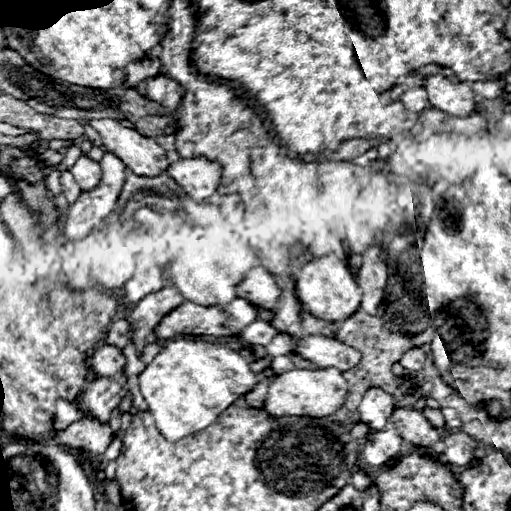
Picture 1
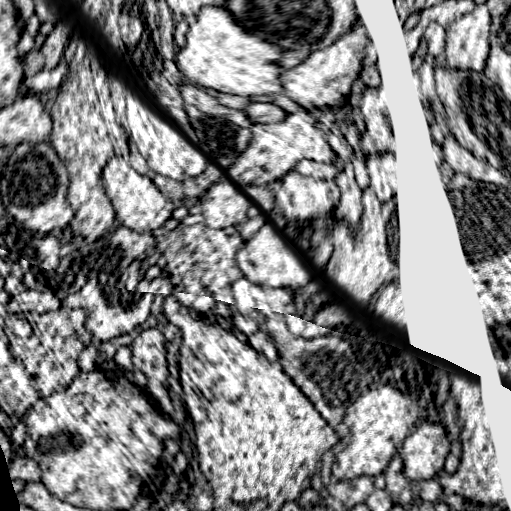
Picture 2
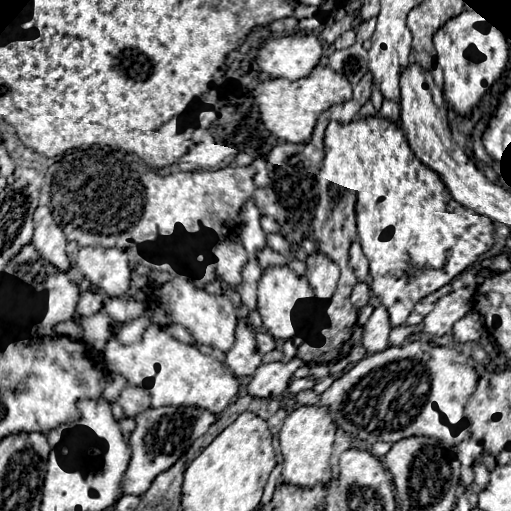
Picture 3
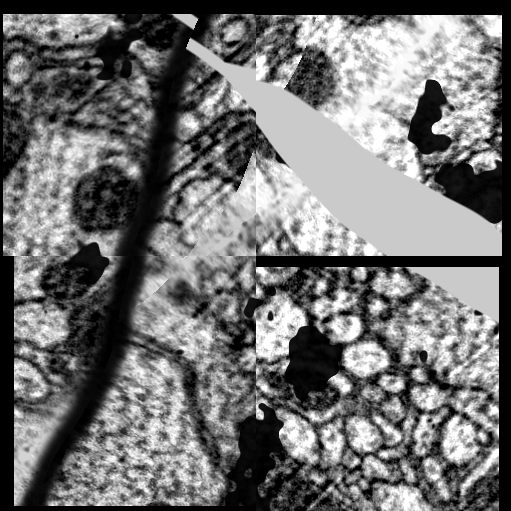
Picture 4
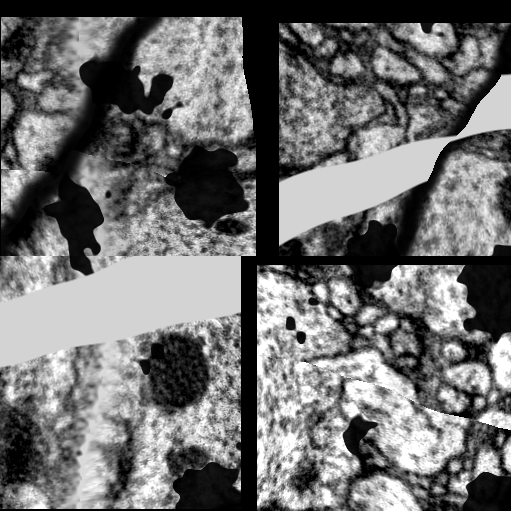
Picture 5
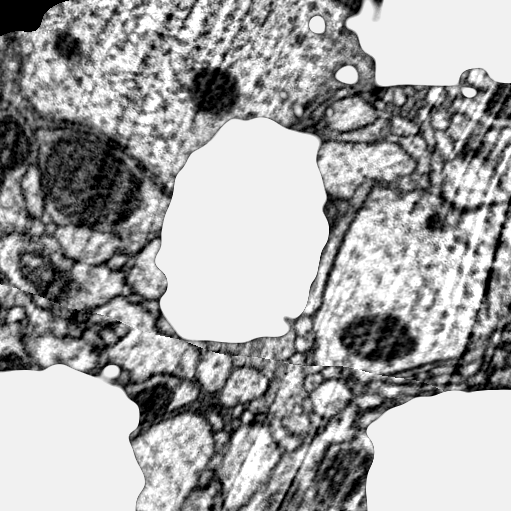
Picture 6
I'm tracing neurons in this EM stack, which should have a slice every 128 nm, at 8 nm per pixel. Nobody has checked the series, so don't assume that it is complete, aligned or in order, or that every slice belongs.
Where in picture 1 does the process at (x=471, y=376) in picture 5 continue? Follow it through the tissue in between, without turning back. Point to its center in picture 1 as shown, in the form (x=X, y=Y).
(x=147, y=278)

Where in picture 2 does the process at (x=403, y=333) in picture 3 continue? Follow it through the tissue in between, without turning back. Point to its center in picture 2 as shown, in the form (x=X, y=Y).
(x=133, y=281)

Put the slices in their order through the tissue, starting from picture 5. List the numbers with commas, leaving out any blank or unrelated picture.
5, 4, 1, 6, 2, 3

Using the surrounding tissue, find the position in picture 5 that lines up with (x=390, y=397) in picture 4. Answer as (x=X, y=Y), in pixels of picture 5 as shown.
(x=25, y=67)

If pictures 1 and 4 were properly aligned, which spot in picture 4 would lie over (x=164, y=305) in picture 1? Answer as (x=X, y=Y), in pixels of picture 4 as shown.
(x=328, y=308)

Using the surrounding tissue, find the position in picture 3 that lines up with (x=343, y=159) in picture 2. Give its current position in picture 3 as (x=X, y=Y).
(x=143, y=312)

